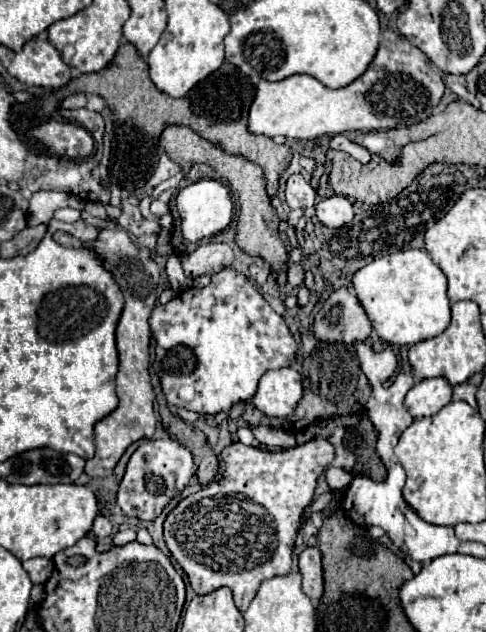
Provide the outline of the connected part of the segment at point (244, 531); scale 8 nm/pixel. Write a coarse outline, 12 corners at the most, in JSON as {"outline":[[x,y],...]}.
{"outline":[[326,438],[222,450],[164,520],[194,592],[288,574]]}

